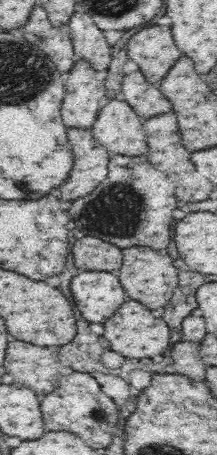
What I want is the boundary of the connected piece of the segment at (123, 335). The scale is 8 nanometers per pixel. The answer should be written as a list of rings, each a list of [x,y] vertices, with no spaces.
[[[126,302],[120,306],[120,310],[104,324],[104,336],[112,344],[112,350],[118,352],[125,358],[137,358],[142,361],[148,361],[156,354],[163,354],[170,346],[170,328],[166,326],[167,322],[162,318],[154,318],[152,310],[148,310],[140,302]]]

